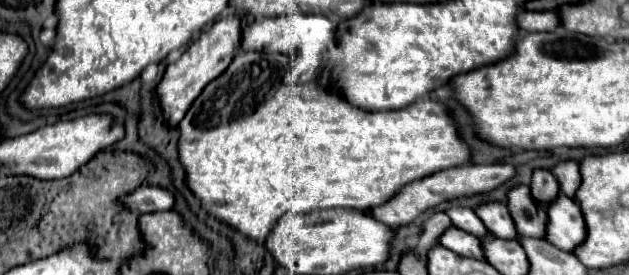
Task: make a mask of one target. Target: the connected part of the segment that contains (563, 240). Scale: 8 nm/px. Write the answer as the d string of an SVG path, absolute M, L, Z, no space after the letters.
M561 194L549 206L547 240L563 252L575 252L587 238L587 224L579 204Z

